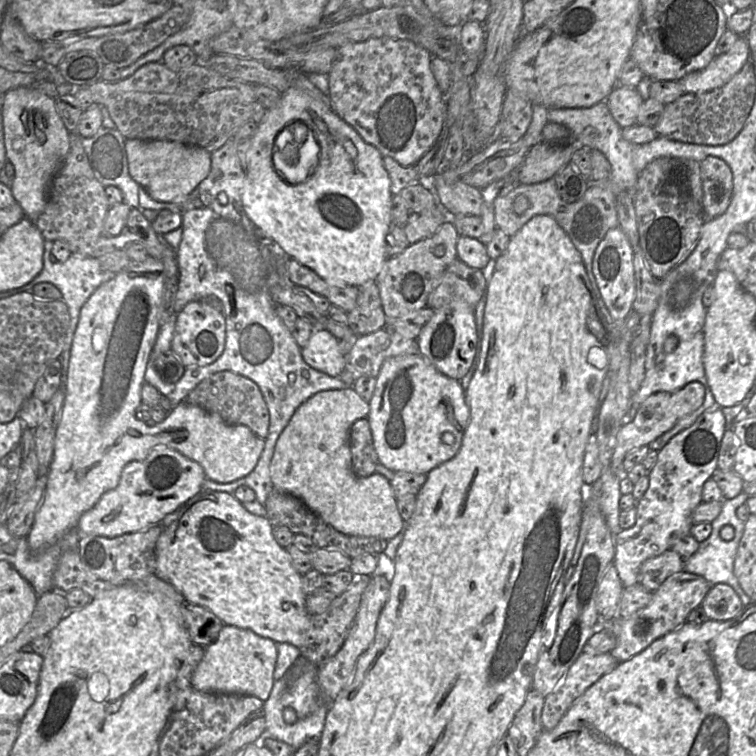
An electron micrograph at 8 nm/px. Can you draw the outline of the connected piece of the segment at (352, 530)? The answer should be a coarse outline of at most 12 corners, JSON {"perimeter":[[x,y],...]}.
{"perimeter":[[353,389],[307,399],[276,442],[275,489],[349,536],[406,523],[385,476],[355,474]]}

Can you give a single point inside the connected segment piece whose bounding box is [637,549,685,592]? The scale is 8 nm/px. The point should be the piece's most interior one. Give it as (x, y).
(654, 571)

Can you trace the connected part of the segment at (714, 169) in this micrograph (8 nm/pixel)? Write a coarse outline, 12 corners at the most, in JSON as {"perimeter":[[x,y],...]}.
{"perimeter":[[714,156],[700,163],[706,220],[732,199],[733,174]]}

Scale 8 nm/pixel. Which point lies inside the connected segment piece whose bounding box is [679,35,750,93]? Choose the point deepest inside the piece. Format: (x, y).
(723, 67)

